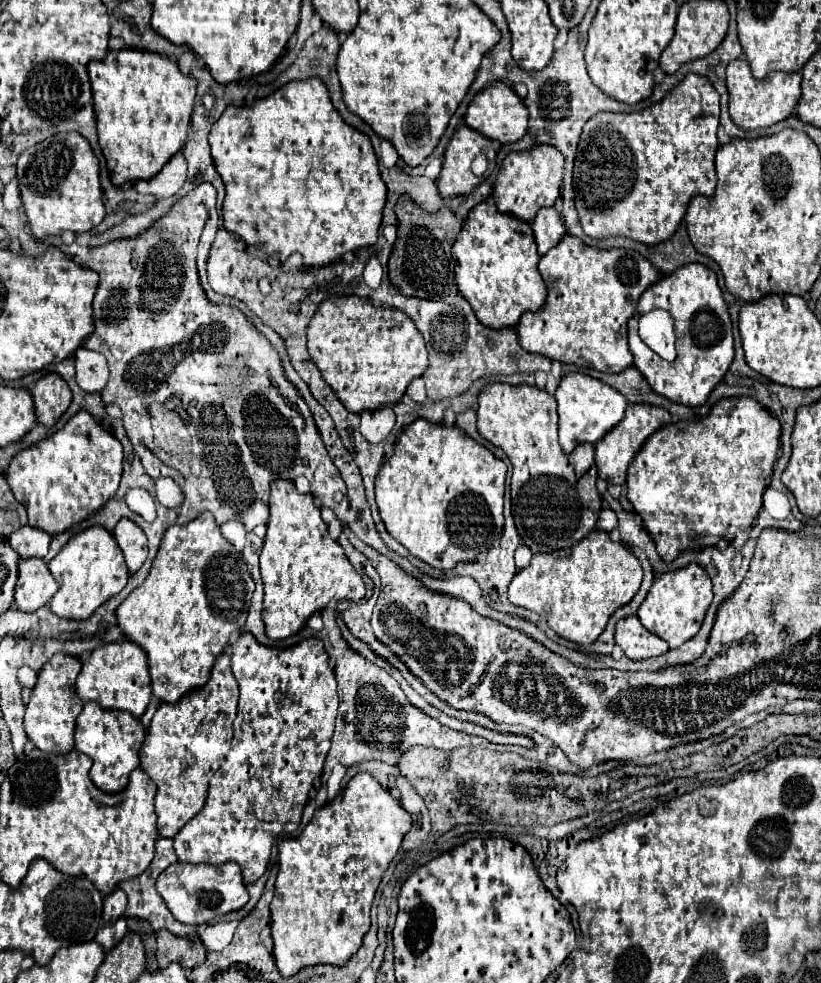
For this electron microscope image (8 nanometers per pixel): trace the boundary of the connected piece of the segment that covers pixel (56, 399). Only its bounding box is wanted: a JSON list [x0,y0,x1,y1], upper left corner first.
[30,373,72,427]

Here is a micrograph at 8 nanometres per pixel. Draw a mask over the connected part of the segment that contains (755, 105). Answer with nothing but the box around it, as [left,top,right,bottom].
[726,59,800,129]

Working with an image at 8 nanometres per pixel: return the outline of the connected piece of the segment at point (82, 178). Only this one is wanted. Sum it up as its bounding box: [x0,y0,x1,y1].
[16,133,106,241]

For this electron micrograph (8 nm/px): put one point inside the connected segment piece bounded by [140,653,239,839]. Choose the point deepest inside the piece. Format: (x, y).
(186, 743)

